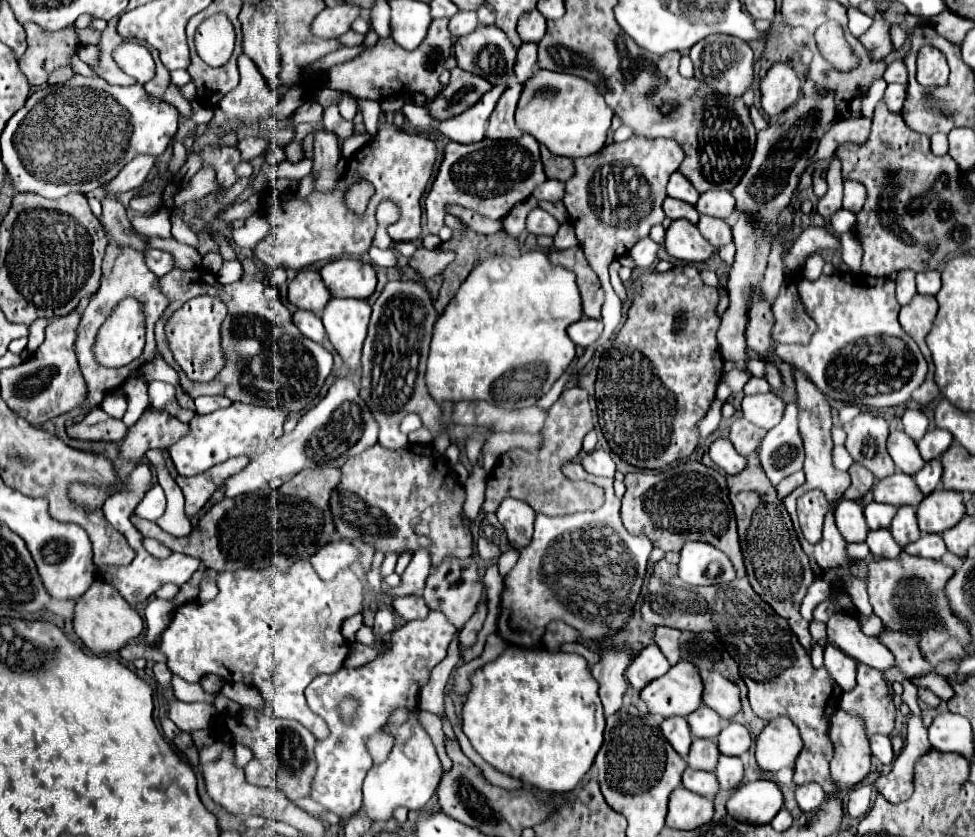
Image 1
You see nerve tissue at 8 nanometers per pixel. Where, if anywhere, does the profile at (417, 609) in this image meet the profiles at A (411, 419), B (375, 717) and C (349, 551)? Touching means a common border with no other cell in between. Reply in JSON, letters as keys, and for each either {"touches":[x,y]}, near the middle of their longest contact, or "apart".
{"A":"apart","B":{"touches":[419,618]},"C":"apart"}

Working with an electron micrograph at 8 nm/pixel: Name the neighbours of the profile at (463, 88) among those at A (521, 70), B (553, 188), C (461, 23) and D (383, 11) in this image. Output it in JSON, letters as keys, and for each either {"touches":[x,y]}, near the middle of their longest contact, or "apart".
{"A":"apart","B":"apart","C":"apart","D":"apart"}

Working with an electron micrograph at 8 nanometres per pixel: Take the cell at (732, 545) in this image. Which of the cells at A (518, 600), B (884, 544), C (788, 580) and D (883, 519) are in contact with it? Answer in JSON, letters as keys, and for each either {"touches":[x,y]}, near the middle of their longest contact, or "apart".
{"A":{"touches":[627,529]},"B":"apart","C":{"touches":[738,537]},"D":"apart"}

